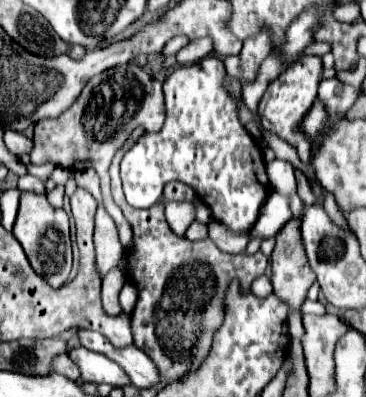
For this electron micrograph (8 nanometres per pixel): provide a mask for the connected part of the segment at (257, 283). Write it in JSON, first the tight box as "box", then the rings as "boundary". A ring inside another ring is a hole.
{"box":[250,275,272,297],"boundary":[[[260,275],[260,277],[256,277],[252,281],[252,287],[250,289],[254,291],[254,295],[264,297],[264,295],[270,295],[272,293],[272,283],[270,283],[270,279],[266,275]]]}

